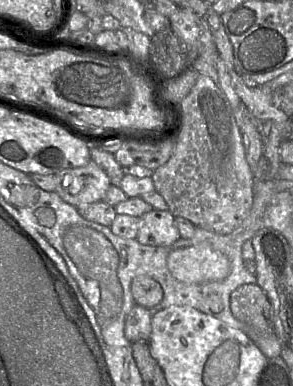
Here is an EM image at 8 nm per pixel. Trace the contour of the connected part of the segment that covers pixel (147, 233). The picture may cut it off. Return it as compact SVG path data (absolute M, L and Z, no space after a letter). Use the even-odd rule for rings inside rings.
M152 209L140 217L136 240L143 245L171 246L180 238L173 214L167 210Z

